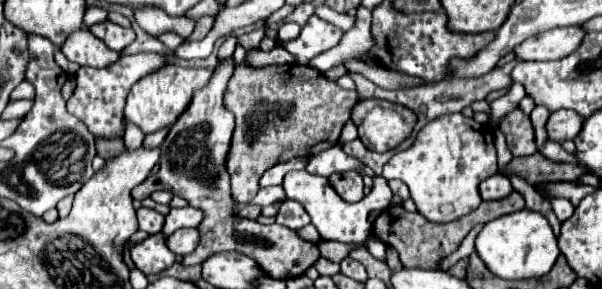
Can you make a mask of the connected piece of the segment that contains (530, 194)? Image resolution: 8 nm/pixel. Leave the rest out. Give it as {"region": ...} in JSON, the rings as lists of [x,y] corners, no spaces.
{"region":[[[506,173],[506,177],[512,181],[514,189],[518,189],[518,193],[524,197],[524,201],[526,201],[526,209],[536,211],[536,213],[542,213],[542,215],[548,219],[548,223],[550,223],[554,235],[558,237],[558,233],[560,233],[560,221],[558,221],[558,217],[554,215],[550,201],[546,201],[546,199],[534,189],[534,185],[530,185],[526,179],[522,179],[522,177],[514,175],[514,173],[512,173],[512,175]]]}

